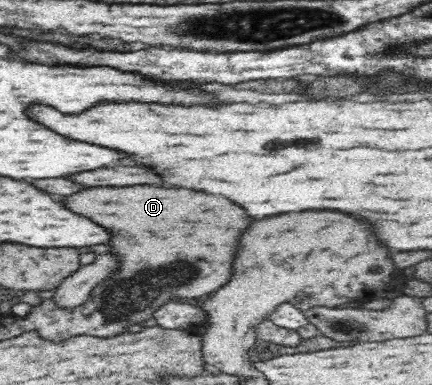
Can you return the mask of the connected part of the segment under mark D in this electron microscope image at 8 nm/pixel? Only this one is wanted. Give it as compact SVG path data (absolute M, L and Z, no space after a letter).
M153 185L93 187L87 191L79 191L77 195L69 195L67 207L73 213L85 215L101 227L107 227L113 233L111 253L121 259L121 271L117 271L107 283L101 283L97 289L93 289L89 301L77 307L61 307L53 298L42 299L41 303L30 305L27 315L19 317L19 333L35 329L43 339L49 341L63 341L75 335L119 335L127 331L125 327L149 319L151 313L169 299L193 299L219 289L231 279L239 237L251 223L251 217L245 213L245 209L229 203L229 199L225 199L223 195L209 195L189 189L165 189Z

